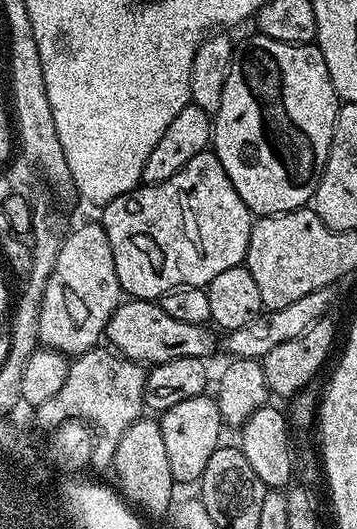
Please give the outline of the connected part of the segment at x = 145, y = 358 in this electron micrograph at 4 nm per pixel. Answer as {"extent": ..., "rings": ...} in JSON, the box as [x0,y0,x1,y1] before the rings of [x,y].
{"extent":[105,299,216,365],"rings":[[[132,299],[120,302],[109,317],[105,339],[118,354],[140,365],[154,365],[173,361],[177,357],[197,357],[206,360],[215,351],[216,332],[210,326],[169,317],[158,302],[150,299]]]}

